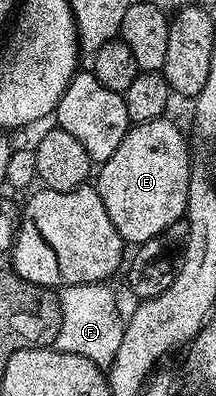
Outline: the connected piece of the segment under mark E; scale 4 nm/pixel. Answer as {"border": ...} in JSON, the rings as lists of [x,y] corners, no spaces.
{"border":[[[165,117],[129,126],[122,145],[118,145],[114,154],[99,164],[95,172],[96,191],[125,244],[139,245],[171,232],[171,227],[180,223],[188,210],[194,160],[188,156],[188,143],[179,125],[170,119]]]}

